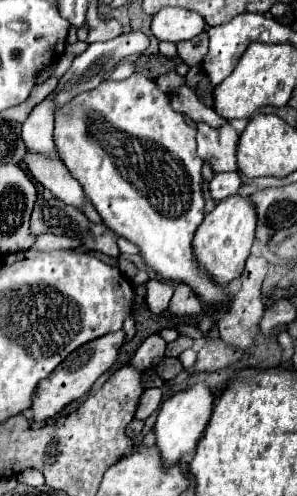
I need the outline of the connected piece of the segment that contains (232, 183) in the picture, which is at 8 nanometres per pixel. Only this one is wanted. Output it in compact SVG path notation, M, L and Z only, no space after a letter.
M217 173L209 183L209 193L215 201L223 201L235 195L239 187L241 187L239 173Z

